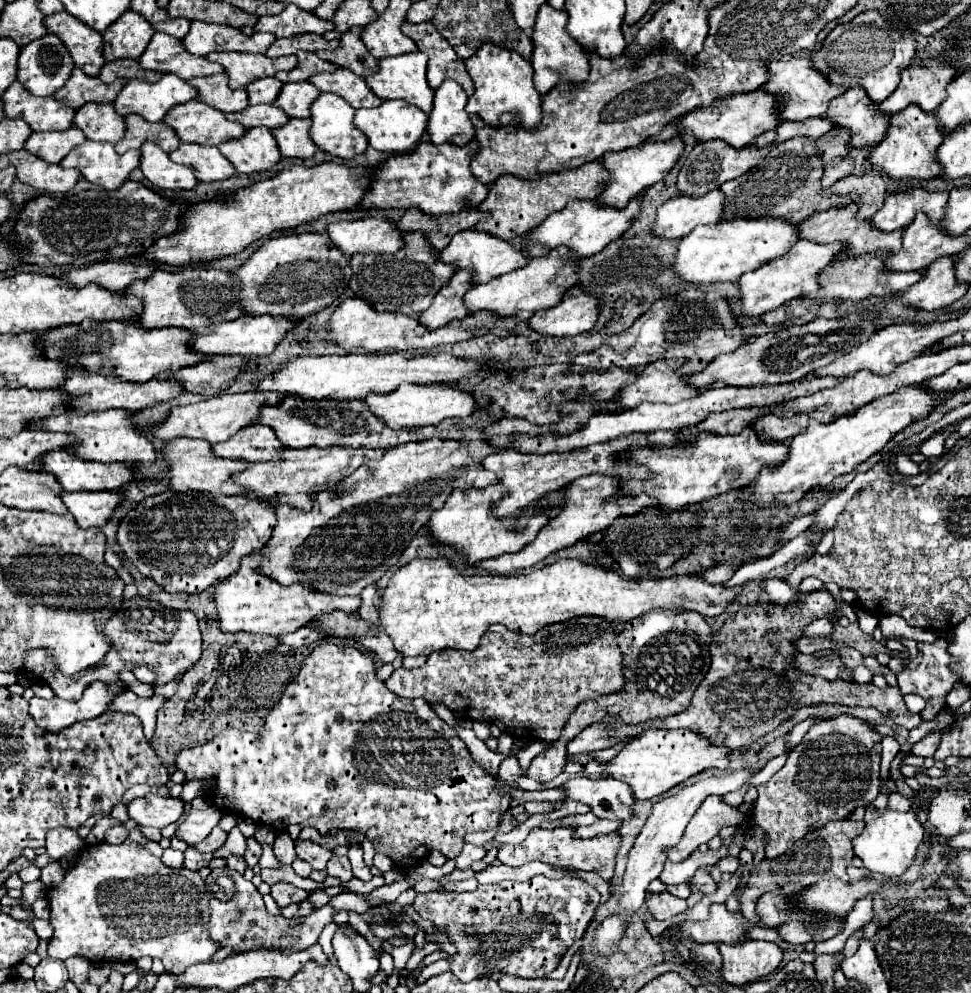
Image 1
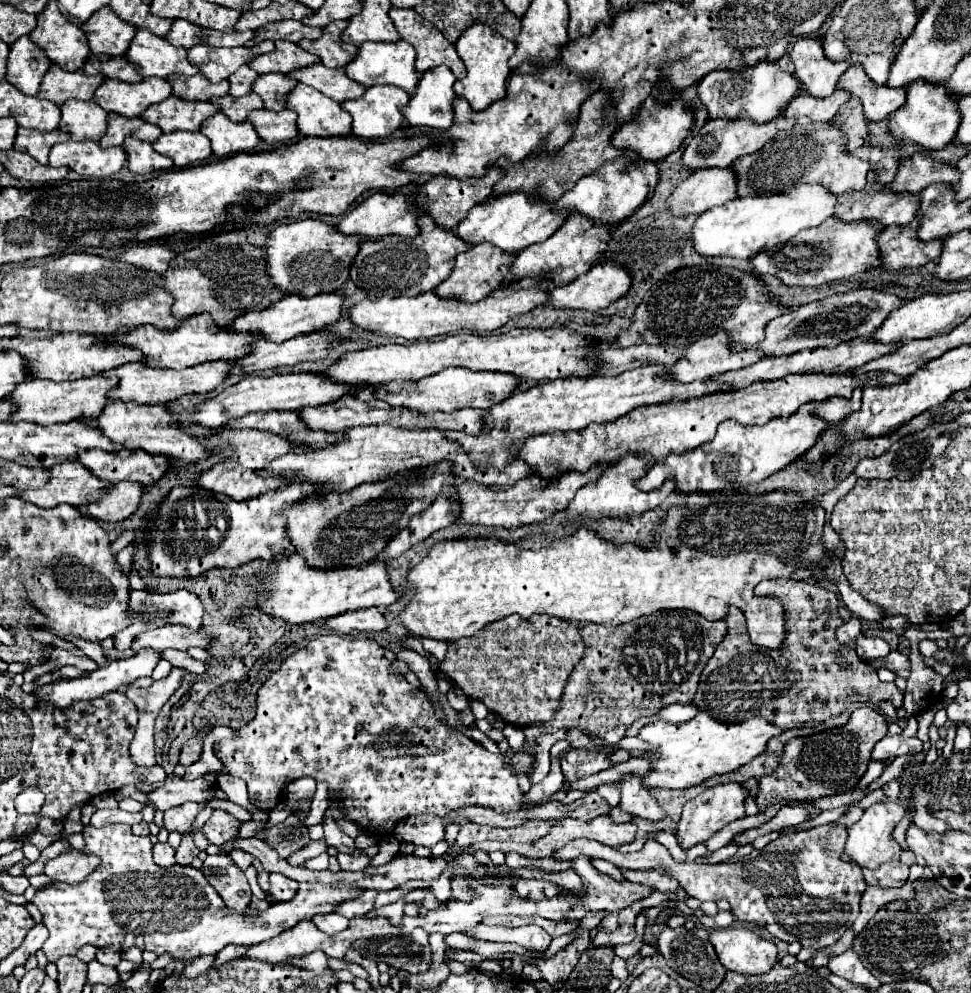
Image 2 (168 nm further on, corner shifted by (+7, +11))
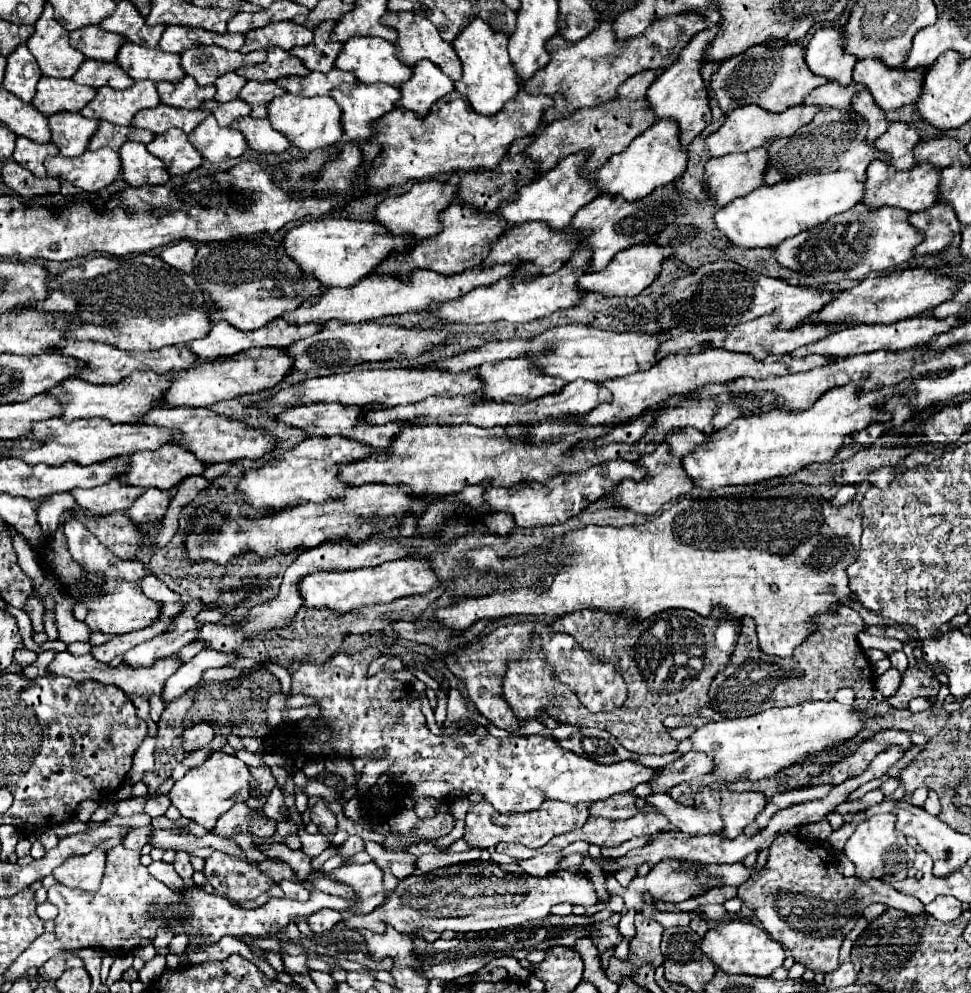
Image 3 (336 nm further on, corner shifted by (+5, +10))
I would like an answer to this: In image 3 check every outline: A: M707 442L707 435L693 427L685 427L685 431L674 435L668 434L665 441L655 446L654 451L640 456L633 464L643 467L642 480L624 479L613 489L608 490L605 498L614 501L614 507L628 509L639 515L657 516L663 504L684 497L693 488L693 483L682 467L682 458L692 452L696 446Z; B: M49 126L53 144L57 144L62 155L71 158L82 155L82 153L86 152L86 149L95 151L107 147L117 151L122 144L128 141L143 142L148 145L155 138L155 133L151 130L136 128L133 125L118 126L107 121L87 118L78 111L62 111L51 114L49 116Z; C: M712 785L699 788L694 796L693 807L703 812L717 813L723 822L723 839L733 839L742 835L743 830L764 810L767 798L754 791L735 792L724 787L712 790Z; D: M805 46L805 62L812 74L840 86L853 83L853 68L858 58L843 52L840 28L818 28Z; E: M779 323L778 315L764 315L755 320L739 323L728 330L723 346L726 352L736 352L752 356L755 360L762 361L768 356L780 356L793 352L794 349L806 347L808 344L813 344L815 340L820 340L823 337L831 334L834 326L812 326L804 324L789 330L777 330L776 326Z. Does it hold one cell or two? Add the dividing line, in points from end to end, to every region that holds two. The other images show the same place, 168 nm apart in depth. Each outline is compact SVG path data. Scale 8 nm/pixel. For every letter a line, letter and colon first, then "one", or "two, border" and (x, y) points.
A: one
B: two, border (101, 121), (89, 141), (89, 148)
C: one
D: one
E: one

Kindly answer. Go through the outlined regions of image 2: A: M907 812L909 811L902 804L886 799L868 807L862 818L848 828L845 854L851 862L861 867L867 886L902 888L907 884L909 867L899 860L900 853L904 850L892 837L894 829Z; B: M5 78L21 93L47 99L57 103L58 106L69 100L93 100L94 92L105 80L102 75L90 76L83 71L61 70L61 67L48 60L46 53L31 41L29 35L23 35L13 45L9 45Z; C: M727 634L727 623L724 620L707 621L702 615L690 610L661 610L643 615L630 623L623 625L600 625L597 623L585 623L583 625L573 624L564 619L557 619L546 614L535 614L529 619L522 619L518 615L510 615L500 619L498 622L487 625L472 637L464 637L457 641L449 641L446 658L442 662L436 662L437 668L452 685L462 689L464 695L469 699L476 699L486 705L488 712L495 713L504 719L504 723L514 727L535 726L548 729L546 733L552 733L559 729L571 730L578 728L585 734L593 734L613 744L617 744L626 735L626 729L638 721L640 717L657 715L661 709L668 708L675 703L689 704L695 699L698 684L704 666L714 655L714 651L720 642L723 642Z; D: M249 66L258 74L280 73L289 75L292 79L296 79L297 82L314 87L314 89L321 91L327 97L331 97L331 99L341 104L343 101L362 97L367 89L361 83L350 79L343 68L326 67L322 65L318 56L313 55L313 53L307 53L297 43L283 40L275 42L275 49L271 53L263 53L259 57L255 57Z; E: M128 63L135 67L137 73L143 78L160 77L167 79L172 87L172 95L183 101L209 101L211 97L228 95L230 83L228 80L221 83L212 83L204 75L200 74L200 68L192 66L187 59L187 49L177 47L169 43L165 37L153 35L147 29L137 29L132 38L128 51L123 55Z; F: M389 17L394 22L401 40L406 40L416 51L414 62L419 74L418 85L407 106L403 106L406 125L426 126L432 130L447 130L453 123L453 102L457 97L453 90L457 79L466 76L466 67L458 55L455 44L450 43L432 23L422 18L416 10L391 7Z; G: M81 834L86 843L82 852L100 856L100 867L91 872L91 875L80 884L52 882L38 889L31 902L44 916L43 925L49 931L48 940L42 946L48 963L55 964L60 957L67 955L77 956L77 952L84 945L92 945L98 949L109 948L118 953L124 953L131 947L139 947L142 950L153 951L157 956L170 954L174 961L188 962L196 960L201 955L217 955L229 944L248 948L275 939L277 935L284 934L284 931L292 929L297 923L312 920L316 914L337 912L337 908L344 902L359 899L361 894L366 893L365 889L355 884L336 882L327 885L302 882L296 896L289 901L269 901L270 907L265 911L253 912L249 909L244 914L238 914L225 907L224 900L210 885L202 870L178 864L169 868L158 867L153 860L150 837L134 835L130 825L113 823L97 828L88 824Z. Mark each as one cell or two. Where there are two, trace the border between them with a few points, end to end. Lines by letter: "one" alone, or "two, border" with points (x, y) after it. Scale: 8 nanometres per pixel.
A: two, border (898, 860), (884, 862), (872, 869), (861, 868)
B: two, border (53, 64), (43, 74), (36, 93), (37, 95)
C: two, border (579, 625), (583, 653), (571, 670), (552, 716), (545, 722), (534, 725)
D: two, border (320, 63), (315, 62), (309, 66), (292, 70), (288, 74)
E: two, border (199, 72), (190, 76), (173, 73), (167, 78)
F: two, border (419, 74), (428, 68), (443, 64), (457, 78)
G: one

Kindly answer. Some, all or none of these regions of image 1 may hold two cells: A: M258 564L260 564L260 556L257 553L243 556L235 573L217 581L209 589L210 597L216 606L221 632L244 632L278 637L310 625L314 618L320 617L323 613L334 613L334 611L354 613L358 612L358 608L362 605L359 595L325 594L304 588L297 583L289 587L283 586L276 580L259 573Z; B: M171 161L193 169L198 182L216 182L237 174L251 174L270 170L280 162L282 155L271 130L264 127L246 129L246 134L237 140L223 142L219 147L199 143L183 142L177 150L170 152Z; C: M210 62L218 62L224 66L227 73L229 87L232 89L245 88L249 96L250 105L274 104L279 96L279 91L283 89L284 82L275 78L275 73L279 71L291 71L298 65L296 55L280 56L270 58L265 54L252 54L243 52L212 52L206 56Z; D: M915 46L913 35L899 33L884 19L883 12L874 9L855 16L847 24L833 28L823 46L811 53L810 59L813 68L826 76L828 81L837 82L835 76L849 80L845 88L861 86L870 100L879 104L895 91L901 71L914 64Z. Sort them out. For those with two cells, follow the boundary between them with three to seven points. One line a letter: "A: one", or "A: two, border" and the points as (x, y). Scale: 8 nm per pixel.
A: one
B: two, border (219, 147), (220, 153), (238, 173)
C: two, border (274, 77), (266, 75), (251, 81), (244, 87)
D: one

